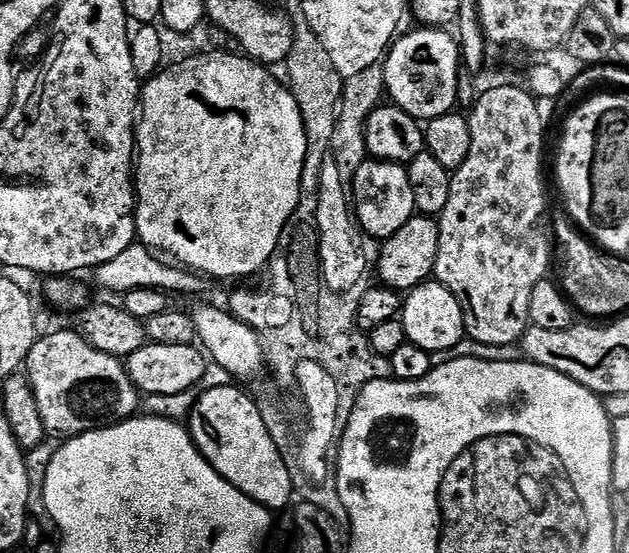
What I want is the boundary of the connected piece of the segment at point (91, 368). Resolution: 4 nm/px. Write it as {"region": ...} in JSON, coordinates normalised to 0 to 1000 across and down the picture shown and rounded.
{"region":[[[119,595],[59,609],[41,653],[41,682],[59,723],[59,741],[78,787],[119,788],[218,747],[226,714],[207,687],[199,656],[169,637],[156,637]]]}

